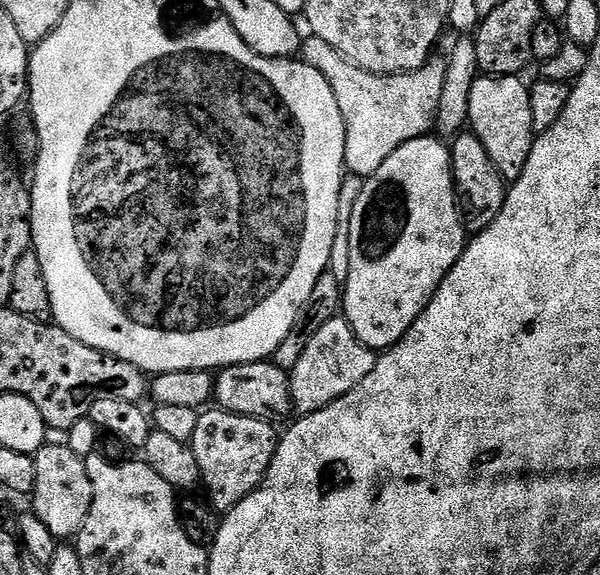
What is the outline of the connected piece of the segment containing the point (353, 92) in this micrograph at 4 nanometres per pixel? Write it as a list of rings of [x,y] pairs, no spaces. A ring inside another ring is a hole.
[[[309,35],[302,44],[302,59],[323,74],[334,92],[346,136],[344,162],[353,177],[367,178],[374,174],[376,167],[399,144],[411,140],[413,136],[425,135],[433,125],[443,82],[446,81],[447,59],[443,55],[429,56],[428,63],[413,72],[383,76],[354,66],[342,58],[334,46],[322,42],[322,38]]]

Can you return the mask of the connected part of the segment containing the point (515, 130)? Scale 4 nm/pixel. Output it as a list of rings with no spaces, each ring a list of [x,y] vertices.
[[[480,74],[470,86],[467,119],[470,131],[480,139],[482,146],[486,146],[486,154],[490,154],[490,162],[494,162],[500,175],[508,182],[517,180],[522,174],[534,139],[532,114],[528,110],[529,85],[523,84],[522,81],[520,76]]]

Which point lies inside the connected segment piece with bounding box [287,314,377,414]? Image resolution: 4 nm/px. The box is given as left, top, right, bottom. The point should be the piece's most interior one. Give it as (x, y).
(333, 360)

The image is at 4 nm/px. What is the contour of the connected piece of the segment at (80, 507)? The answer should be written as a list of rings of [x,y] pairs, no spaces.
[[[45,443],[44,447],[32,456],[34,466],[34,482],[30,493],[31,511],[50,530],[57,541],[64,542],[75,537],[80,531],[82,522],[92,501],[90,474],[86,474],[86,466],[82,456],[72,448],[63,448],[60,444]]]

